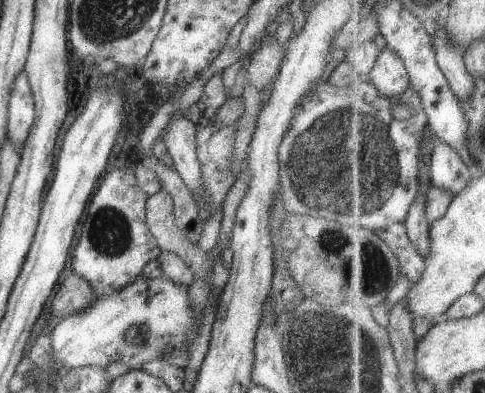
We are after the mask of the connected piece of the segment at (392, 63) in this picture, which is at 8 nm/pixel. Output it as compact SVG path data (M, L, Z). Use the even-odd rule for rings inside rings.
M383 44L377 64L367 78L379 88L383 96L391 99L398 99L399 94L403 94L412 84L406 61L386 44Z

